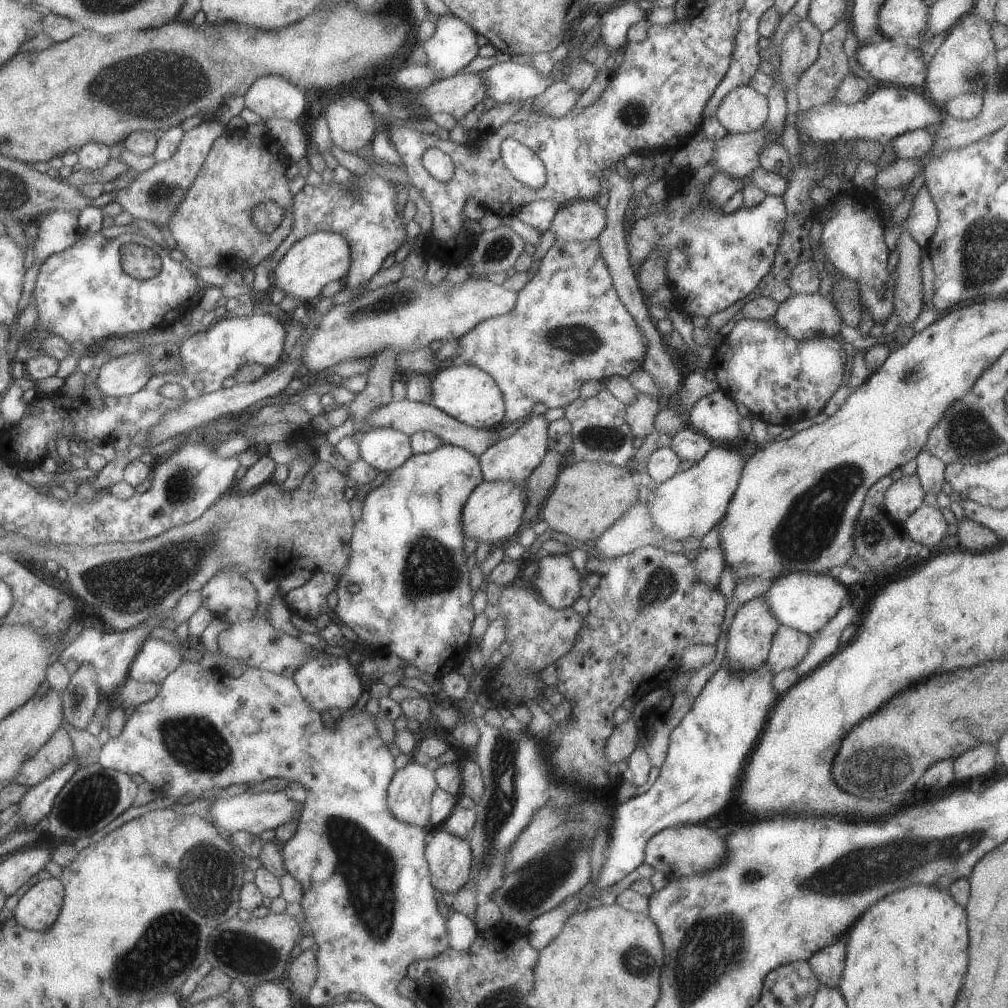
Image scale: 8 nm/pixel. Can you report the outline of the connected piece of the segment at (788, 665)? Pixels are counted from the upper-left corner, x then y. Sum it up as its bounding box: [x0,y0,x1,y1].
[767,625,811,674]

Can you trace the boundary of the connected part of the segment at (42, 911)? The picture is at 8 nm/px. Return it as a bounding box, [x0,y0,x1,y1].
[14,877,65,931]

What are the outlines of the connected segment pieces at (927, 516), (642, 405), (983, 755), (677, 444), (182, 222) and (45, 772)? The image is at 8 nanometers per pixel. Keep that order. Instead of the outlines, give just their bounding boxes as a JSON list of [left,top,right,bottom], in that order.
[[903,505,948,548],[626,392,660,438],[953,744,997,780],[670,425,714,462],[167,130,293,270],[15,727,75,787]]

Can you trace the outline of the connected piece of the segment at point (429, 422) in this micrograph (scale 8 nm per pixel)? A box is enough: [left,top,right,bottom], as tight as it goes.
[365,398,500,457]

